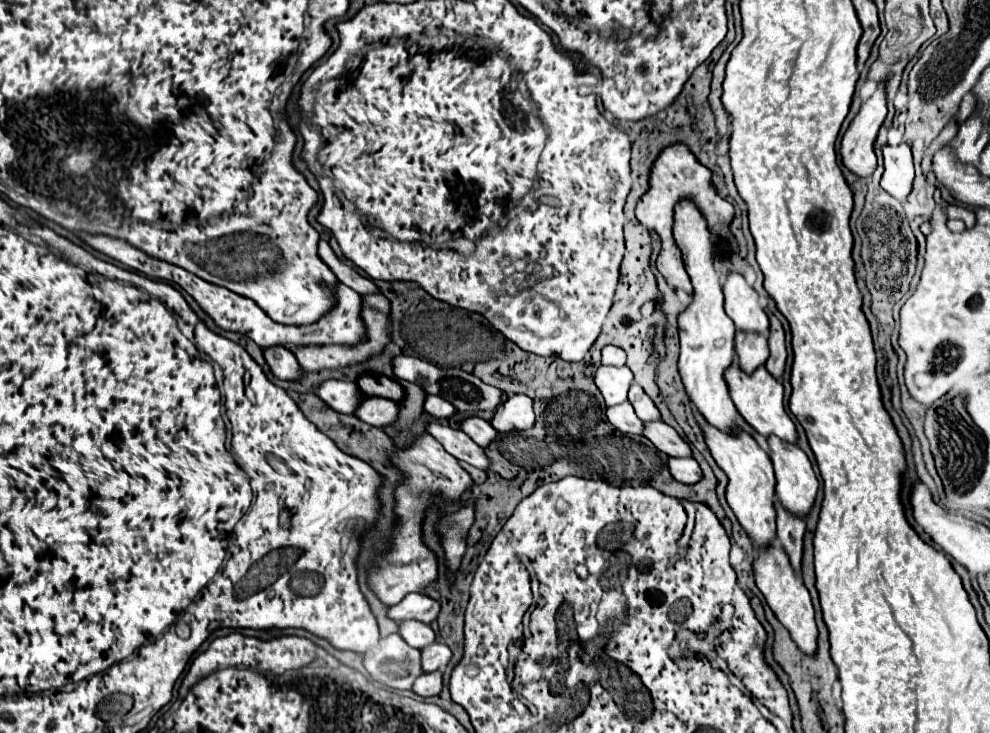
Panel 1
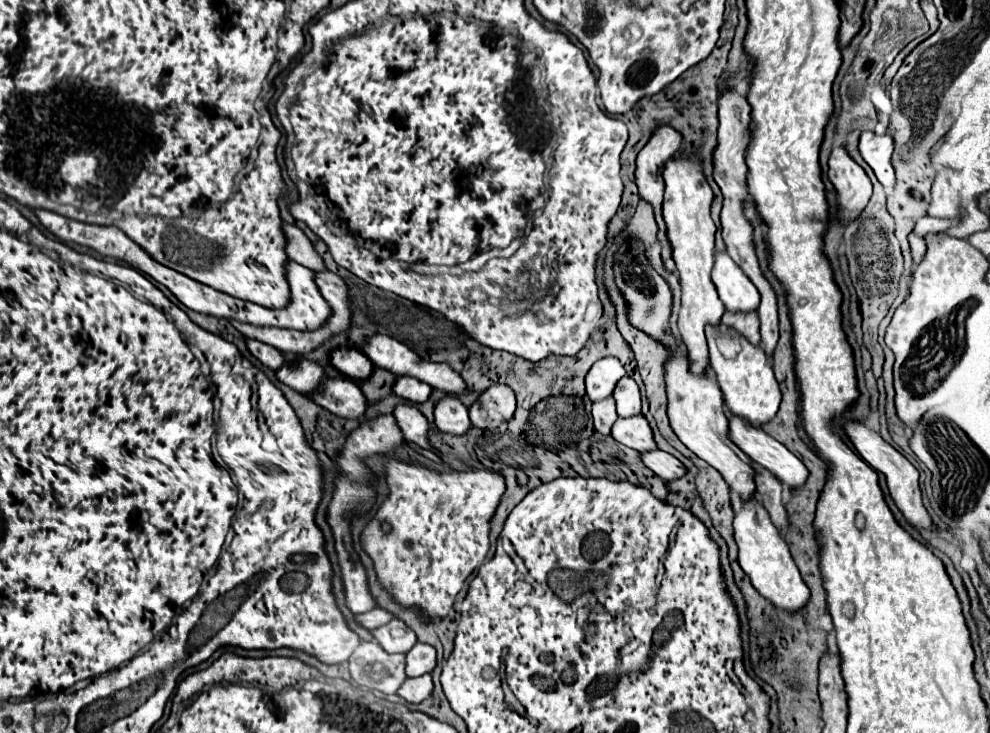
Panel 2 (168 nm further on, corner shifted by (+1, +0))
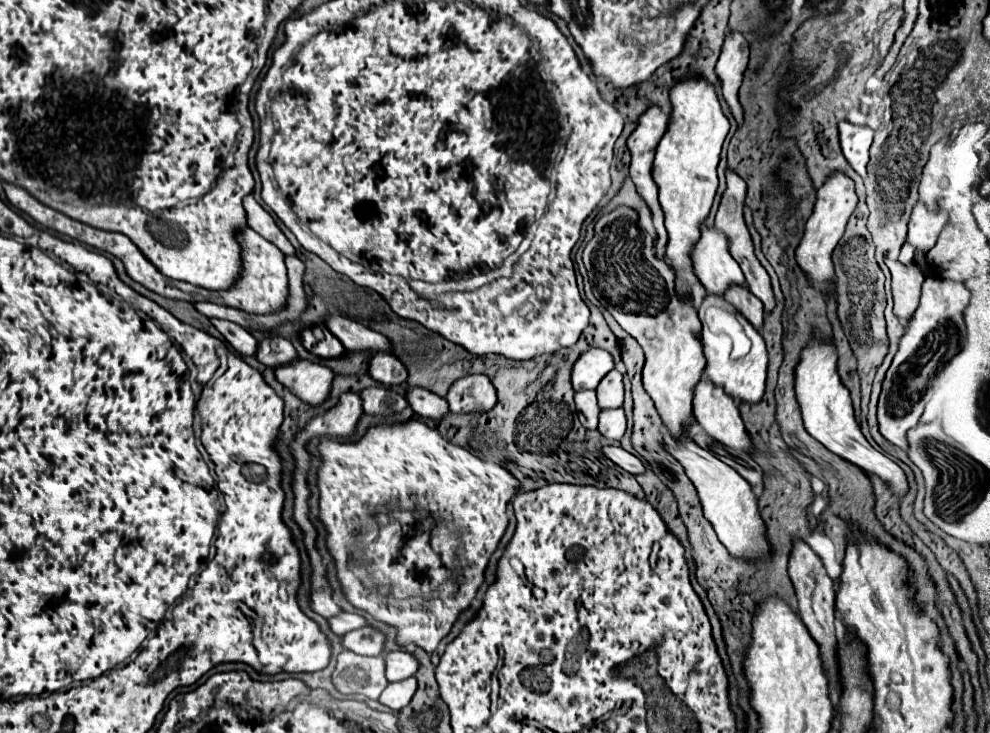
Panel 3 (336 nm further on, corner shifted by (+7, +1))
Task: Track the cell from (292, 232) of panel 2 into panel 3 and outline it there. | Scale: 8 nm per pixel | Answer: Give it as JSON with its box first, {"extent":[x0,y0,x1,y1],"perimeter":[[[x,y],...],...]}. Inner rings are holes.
{"extent":[244,194,294,256],"perimeter":[[[248,194],[248,196],[246,196],[244,210],[246,210],[248,226],[250,226],[252,230],[256,230],[262,238],[266,238],[266,240],[272,242],[274,246],[278,246],[286,256],[292,256],[292,254],[294,254],[292,244],[290,244],[288,238],[282,234],[282,230],[276,226],[274,218],[256,202],[254,194]]]}

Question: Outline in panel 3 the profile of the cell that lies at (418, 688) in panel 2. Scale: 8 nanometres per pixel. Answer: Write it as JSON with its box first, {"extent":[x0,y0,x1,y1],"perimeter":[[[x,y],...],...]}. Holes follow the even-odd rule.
{"extent":[378,678,418,710],"perimeter":[[[404,678],[394,684],[388,684],[378,700],[380,700],[380,704],[388,706],[390,710],[402,710],[410,702],[410,698],[414,696],[416,688],[418,686],[416,686],[414,678]]]}

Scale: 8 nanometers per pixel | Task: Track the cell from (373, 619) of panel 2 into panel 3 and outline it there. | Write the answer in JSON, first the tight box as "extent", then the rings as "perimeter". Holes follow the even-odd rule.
{"extent":[328,612,366,636],"perimeter":[[[342,612],[342,614],[336,614],[336,616],[328,618],[330,630],[334,634],[338,634],[338,636],[342,636],[342,634],[346,634],[350,630],[362,628],[364,624],[366,624],[366,620],[362,616],[358,616],[358,614],[346,614],[346,612]]]}

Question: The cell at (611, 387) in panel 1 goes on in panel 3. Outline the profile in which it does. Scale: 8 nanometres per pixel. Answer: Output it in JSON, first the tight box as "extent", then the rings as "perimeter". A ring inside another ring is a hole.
{"extent":[572,348,614,390],"perimeter":[[[600,348],[586,350],[572,366],[572,388],[574,390],[594,390],[598,382],[614,368],[610,352]]]}

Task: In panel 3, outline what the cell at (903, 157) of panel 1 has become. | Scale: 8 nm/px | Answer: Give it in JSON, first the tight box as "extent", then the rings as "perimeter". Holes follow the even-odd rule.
{"extent":[838,120,874,178],"perimeter":[[[846,120],[838,122],[838,138],[842,146],[842,154],[848,160],[848,164],[864,178],[866,176],[866,164],[868,164],[868,150],[872,144],[874,132],[868,126],[854,126]]]}

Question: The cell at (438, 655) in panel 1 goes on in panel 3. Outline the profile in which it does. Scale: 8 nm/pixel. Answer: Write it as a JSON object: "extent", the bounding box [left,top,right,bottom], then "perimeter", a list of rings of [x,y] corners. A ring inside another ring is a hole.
{"extent":[386,650,418,682],"perimeter":[[[396,650],[386,654],[386,680],[388,682],[398,682],[404,678],[410,678],[418,670],[418,662],[412,654],[404,650]]]}

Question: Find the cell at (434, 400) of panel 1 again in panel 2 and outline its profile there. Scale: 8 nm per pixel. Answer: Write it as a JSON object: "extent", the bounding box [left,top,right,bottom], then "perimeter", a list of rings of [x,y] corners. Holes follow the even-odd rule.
{"extent":[394,377,432,403],"perimeter":[[[400,377],[394,385],[394,393],[398,393],[398,397],[410,403],[426,403],[430,399],[432,387],[414,377]]]}

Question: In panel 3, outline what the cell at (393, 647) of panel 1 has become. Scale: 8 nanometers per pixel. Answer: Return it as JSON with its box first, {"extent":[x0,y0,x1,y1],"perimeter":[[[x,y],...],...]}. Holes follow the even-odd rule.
{"extent":[332,650,388,700],"perimeter":[[[342,650],[338,654],[336,670],[332,672],[332,684],[344,696],[360,694],[364,698],[378,700],[388,684],[384,668],[382,656],[360,656]]]}

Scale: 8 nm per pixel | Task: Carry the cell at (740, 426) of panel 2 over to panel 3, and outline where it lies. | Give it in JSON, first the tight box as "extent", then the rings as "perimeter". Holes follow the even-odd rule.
{"extent":[694,376,752,452],"perimeter":[[[702,376],[698,386],[694,386],[694,418],[720,444],[744,452],[752,448],[738,406],[706,376]]]}

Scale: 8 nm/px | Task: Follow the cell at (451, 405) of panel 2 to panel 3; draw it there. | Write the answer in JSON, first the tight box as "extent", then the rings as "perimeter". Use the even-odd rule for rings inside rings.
{"extent":[406,388,448,418],"perimeter":[[[408,388],[406,390],[406,400],[410,404],[410,408],[424,418],[442,418],[448,412],[448,404],[444,398],[434,396],[432,392],[428,392],[426,388]]]}

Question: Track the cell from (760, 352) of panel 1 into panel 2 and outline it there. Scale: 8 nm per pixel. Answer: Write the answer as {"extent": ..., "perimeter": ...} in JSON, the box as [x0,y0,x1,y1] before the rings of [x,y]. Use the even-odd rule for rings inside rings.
{"extent":[722,313,760,347],"perimeter":[[[724,313],[722,325],[728,329],[740,333],[744,339],[748,339],[754,347],[760,345],[760,333],[758,333],[758,315],[756,313]]]}

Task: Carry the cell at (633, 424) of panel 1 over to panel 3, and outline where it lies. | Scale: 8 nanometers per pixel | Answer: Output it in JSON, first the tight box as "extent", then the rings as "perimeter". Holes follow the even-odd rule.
{"extent":[574,390,598,430],"perimeter":[[[580,390],[574,394],[576,400],[576,410],[580,414],[580,422],[582,426],[594,430],[598,426],[598,402],[596,402],[596,392],[594,390]]]}

